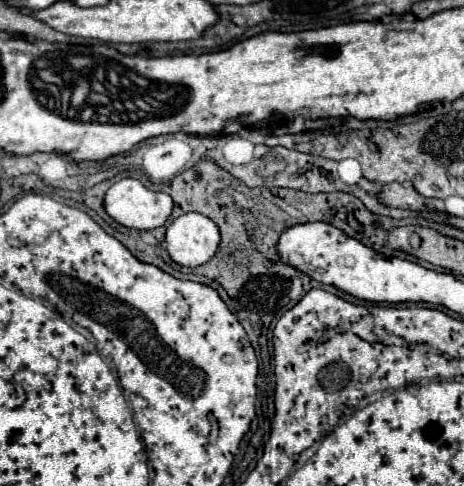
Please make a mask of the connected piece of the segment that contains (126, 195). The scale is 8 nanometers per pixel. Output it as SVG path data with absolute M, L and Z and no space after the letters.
M135 178L115 182L105 194L105 212L125 228L153 230L167 222L173 200L165 192L147 190Z

